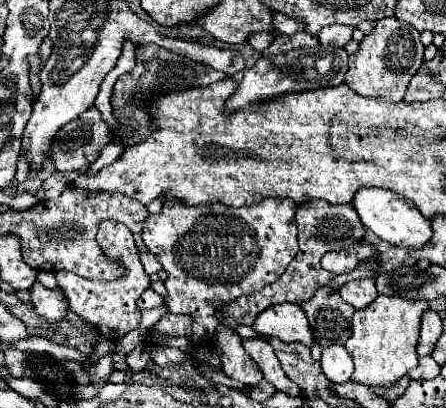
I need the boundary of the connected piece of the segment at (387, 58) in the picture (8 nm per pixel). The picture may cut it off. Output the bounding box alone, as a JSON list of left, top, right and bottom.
[345,17,425,101]

